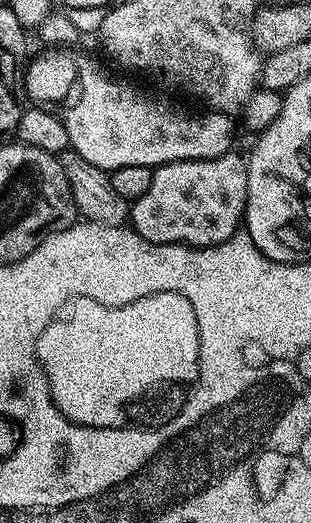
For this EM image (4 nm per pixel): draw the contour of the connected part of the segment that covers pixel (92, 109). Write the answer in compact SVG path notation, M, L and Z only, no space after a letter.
M48 48L41 58L36 58L24 74L24 90L32 97L35 105L43 106L51 114L56 114L66 124L68 145L87 162L106 171L126 168L130 164L139 166L162 166L166 162L185 162L191 158L217 158L229 153L232 146L232 122L227 114L204 112L199 118L196 114L187 114L144 90L139 90L132 82L123 82L112 74L107 74L98 63L86 55L76 58L75 49Z

